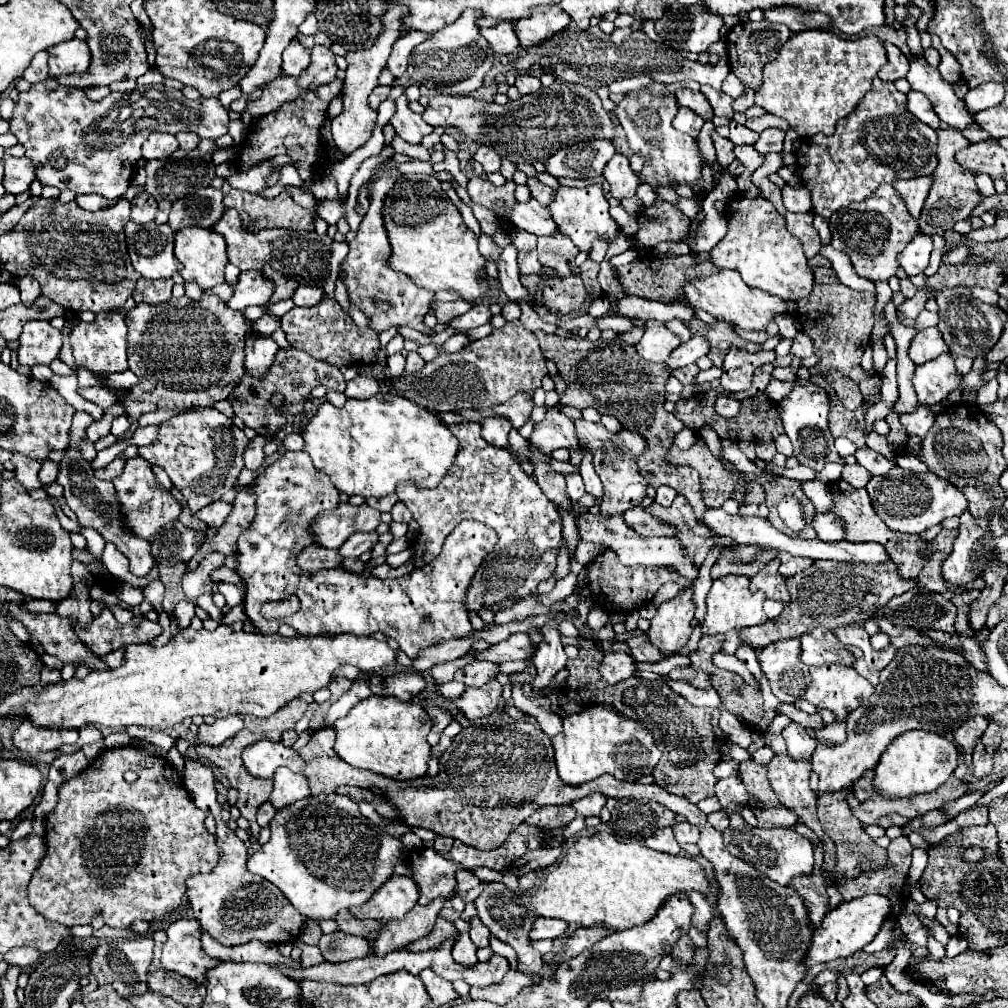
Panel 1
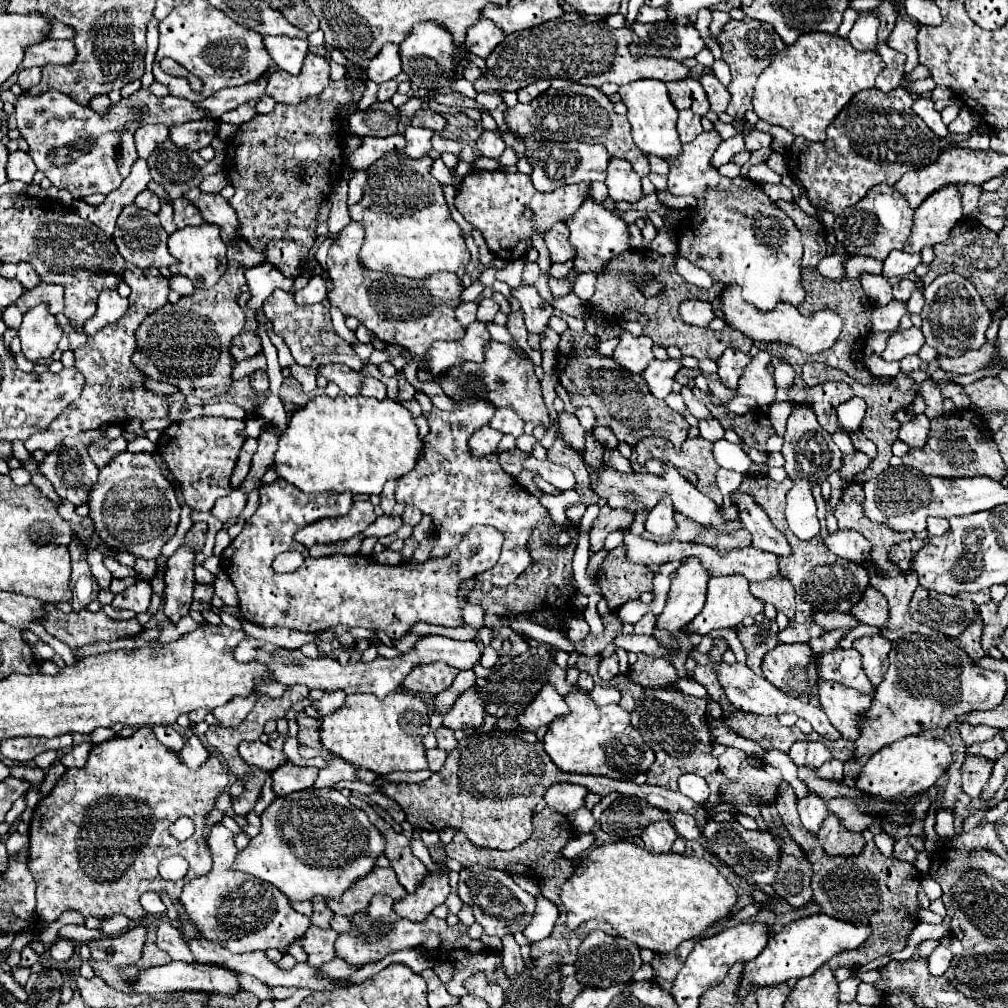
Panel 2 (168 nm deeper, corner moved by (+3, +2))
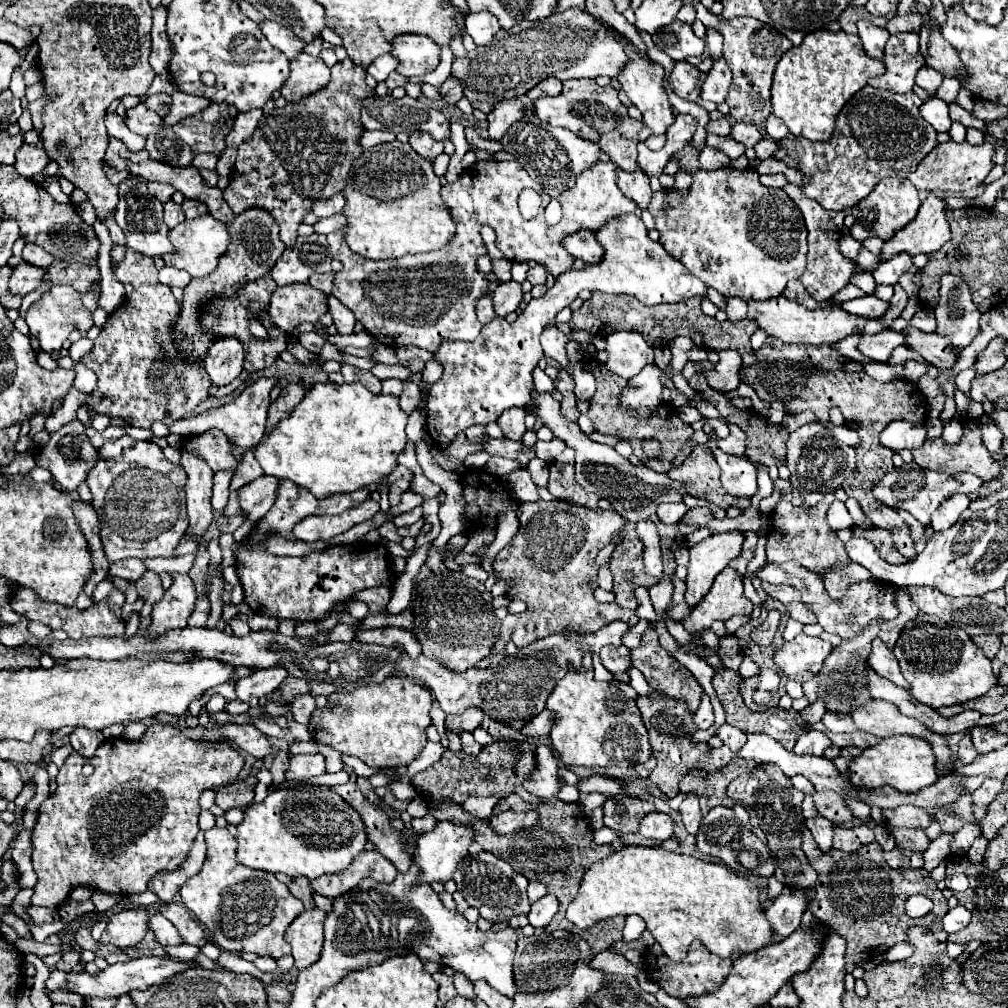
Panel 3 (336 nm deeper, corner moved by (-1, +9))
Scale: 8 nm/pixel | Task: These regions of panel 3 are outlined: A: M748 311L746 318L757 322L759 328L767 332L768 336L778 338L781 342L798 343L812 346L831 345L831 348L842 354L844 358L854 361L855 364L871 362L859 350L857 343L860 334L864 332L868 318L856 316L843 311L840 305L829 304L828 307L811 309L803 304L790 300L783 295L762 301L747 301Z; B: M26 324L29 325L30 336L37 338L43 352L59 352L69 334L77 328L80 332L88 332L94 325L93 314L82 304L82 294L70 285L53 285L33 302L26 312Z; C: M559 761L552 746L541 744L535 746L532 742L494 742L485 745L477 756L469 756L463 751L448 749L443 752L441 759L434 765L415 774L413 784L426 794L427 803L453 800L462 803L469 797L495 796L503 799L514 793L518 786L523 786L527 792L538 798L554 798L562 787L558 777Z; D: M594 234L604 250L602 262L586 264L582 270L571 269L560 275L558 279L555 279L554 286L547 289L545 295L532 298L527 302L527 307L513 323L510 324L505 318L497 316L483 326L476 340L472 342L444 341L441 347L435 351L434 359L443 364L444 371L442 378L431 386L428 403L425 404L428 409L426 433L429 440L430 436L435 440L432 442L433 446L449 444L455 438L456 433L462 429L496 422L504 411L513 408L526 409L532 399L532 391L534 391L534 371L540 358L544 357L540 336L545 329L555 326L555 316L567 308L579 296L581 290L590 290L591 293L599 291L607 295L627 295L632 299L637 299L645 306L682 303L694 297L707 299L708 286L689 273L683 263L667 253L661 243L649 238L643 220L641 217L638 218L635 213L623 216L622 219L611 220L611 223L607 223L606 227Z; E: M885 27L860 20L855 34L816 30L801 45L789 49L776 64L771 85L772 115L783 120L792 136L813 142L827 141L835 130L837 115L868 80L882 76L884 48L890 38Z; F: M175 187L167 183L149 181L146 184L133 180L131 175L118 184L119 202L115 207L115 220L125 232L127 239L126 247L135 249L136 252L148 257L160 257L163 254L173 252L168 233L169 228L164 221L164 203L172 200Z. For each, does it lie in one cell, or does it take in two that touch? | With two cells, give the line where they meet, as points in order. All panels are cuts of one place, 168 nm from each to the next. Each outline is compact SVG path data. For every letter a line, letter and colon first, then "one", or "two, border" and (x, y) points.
A: two, border (859, 335), (848, 335), (831, 345)
B: one
C: two, border (535, 746), (535, 765), (522, 782), (522, 785)
D: one
E: two, border (856, 33), (864, 53), (871, 58), (881, 60)
F: two, border (146, 184), (147, 190), (163, 203)

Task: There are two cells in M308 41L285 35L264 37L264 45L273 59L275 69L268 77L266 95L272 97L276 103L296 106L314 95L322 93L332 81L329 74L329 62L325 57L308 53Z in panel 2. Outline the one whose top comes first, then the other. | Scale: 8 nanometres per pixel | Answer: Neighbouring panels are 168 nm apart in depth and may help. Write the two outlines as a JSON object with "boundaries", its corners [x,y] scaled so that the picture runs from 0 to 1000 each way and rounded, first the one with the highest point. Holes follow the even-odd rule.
{"boundaries":[[[[283,35],[262,37],[262,45],[271,59],[273,67],[285,70],[288,74],[297,74],[304,55],[306,41]]],[[[306,53],[297,74],[288,74],[285,70],[273,67],[266,76],[264,94],[270,96],[274,102],[297,104],[325,86],[329,80],[326,64],[322,57]]]]}

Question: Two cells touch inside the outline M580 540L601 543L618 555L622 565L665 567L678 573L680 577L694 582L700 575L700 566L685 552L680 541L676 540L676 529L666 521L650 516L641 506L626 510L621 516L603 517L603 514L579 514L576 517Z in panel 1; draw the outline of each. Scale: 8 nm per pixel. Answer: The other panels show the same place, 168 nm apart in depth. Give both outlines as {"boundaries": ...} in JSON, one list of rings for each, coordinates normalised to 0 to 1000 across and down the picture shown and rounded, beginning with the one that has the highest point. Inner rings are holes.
{"boundaries":[[[[636,502],[621,506],[616,513],[630,529],[637,533],[667,533],[671,529],[668,521],[645,512],[645,509],[642,509]]],[[[581,508],[581,510],[574,510],[571,516],[575,536],[601,541],[601,544],[613,551],[615,559],[620,563],[631,561],[660,563],[686,577],[690,576],[694,570],[695,563],[687,552],[680,548],[677,539],[672,537],[670,532],[637,533],[630,529],[616,512],[598,513],[598,510]]]]}

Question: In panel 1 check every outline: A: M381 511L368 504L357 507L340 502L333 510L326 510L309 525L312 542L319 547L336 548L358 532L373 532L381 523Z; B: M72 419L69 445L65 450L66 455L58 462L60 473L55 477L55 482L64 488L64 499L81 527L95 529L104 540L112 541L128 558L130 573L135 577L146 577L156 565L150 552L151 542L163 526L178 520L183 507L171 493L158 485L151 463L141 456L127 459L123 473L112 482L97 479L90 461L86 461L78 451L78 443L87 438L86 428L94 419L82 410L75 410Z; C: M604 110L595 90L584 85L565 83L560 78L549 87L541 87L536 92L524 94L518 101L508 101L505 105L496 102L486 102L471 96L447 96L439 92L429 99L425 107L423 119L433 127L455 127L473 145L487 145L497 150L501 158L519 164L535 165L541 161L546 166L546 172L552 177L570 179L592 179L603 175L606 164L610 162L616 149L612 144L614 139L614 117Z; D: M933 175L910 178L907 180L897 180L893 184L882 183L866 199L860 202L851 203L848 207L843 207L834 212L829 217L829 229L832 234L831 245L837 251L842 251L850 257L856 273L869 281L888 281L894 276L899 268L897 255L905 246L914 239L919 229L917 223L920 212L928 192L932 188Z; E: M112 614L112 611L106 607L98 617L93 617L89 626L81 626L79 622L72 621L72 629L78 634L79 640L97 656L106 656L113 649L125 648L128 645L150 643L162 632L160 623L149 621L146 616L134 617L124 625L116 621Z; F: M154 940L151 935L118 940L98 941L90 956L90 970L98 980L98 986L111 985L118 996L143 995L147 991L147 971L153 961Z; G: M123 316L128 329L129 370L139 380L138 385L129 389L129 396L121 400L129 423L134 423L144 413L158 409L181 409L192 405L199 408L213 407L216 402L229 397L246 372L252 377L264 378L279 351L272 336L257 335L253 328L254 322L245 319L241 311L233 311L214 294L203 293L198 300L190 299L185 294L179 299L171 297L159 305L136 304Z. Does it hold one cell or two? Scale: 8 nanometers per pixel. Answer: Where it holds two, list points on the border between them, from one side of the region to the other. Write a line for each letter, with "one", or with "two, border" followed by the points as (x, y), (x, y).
A: one
B: two, border (112, 482), (123, 522), (136, 535), (150, 543)
C: two, border (611, 141), (607, 139), (581, 140), (575, 144), (561, 147), (544, 163)
D: two, border (893, 184), (893, 188), (905, 203), (907, 211), (916, 220)
E: one
F: one
G: two, border (247, 320), (244, 323), (246, 333), (243, 359), (243, 366), (247, 371)

